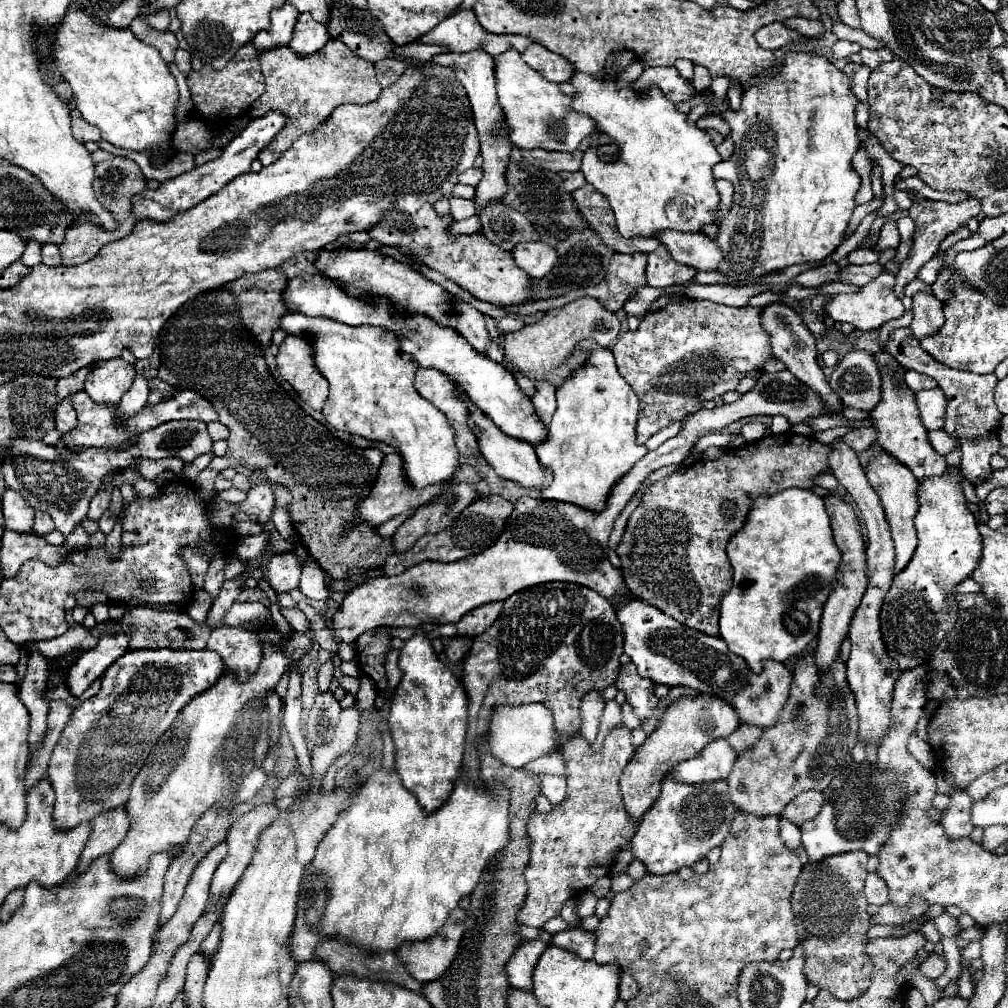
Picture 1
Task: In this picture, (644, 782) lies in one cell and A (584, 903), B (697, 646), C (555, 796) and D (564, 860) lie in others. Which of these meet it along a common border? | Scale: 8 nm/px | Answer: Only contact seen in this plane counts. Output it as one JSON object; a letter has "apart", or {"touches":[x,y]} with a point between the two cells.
{"A":"apart","B":{"touches":[725,701]},"C":"apart","D":{"touches":[620,789]}}

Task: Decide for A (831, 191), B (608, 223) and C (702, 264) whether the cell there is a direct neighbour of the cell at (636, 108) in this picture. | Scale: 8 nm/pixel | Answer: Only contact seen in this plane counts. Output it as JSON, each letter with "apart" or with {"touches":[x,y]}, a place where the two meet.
{"A":{"touches":[712,169]},"B":{"touches":[614,215]},"C":{"touches":[676,229]}}

